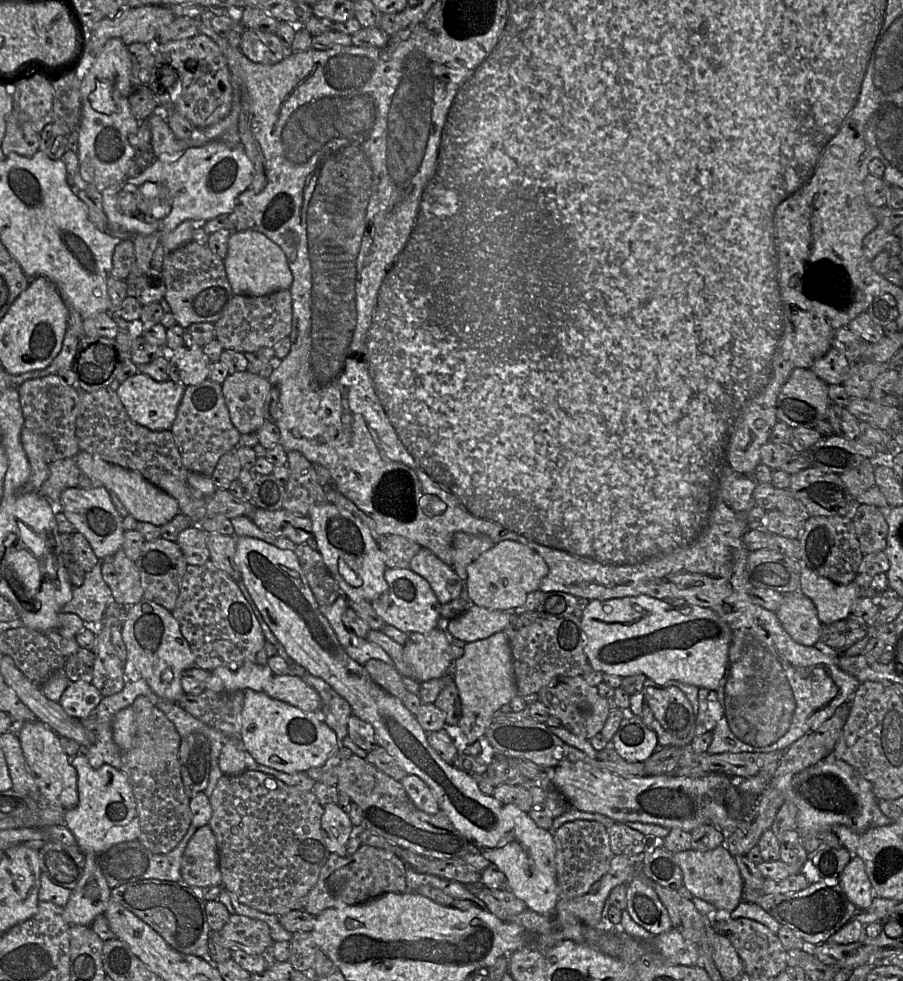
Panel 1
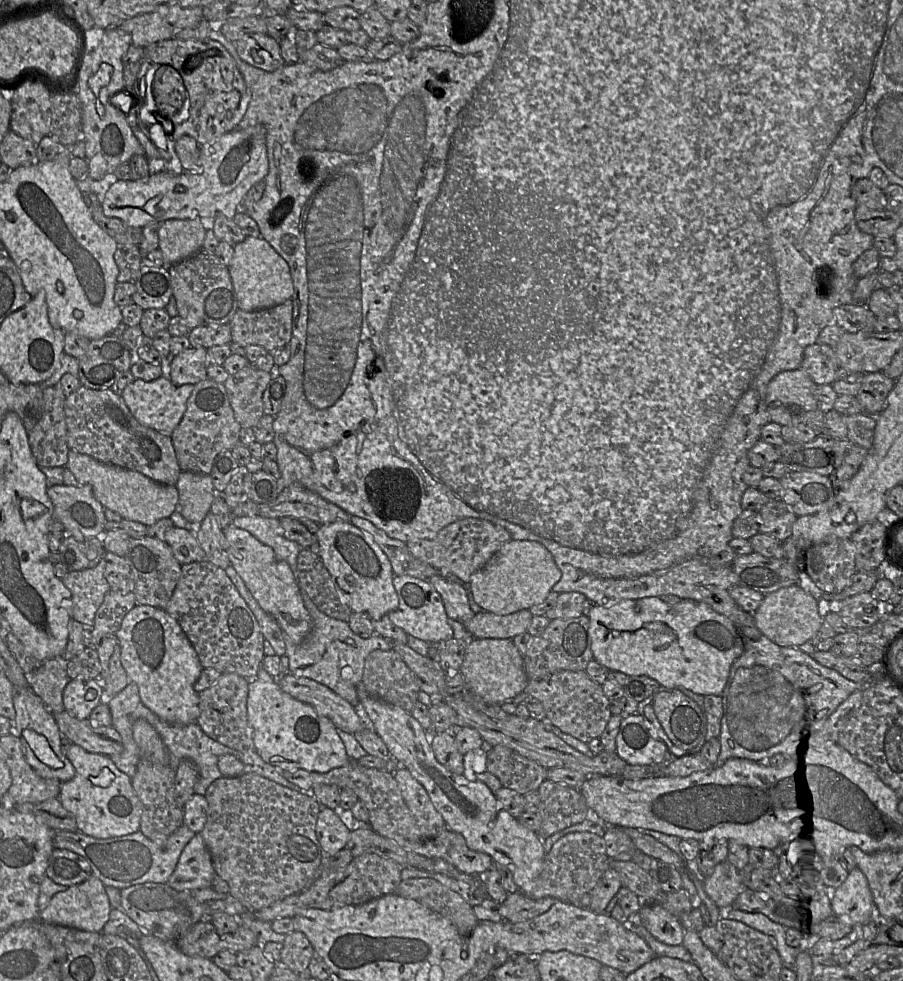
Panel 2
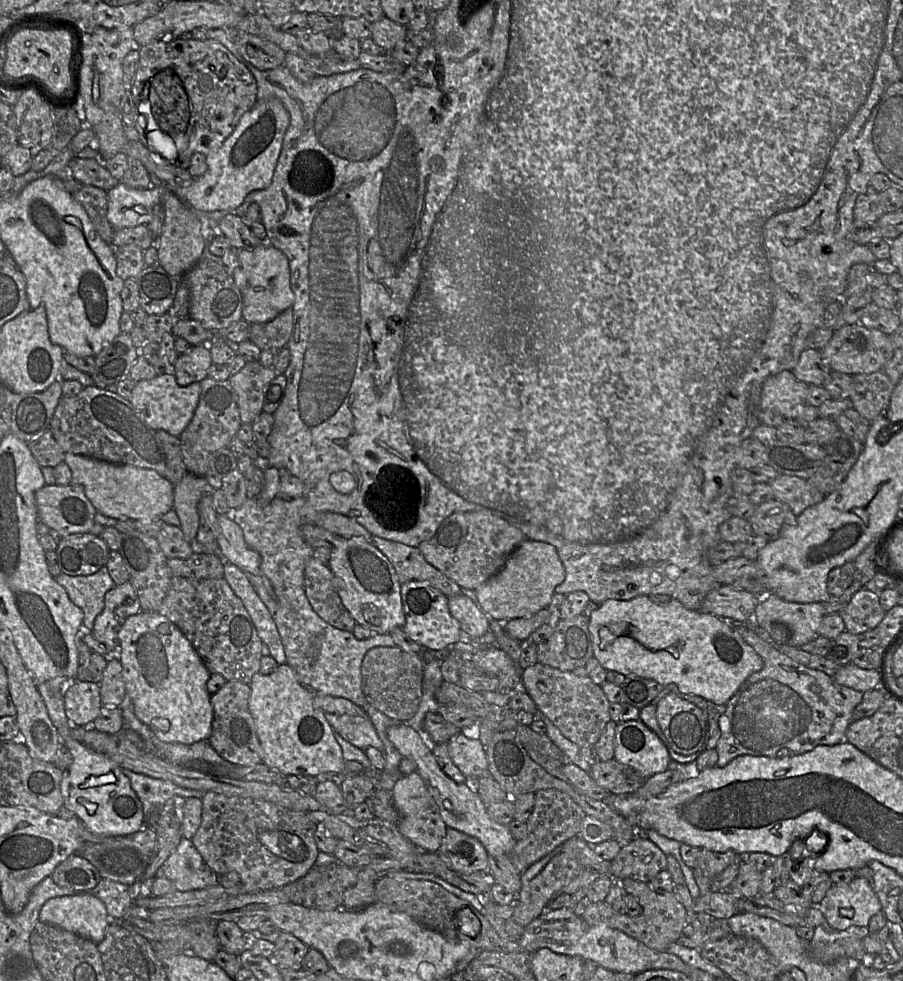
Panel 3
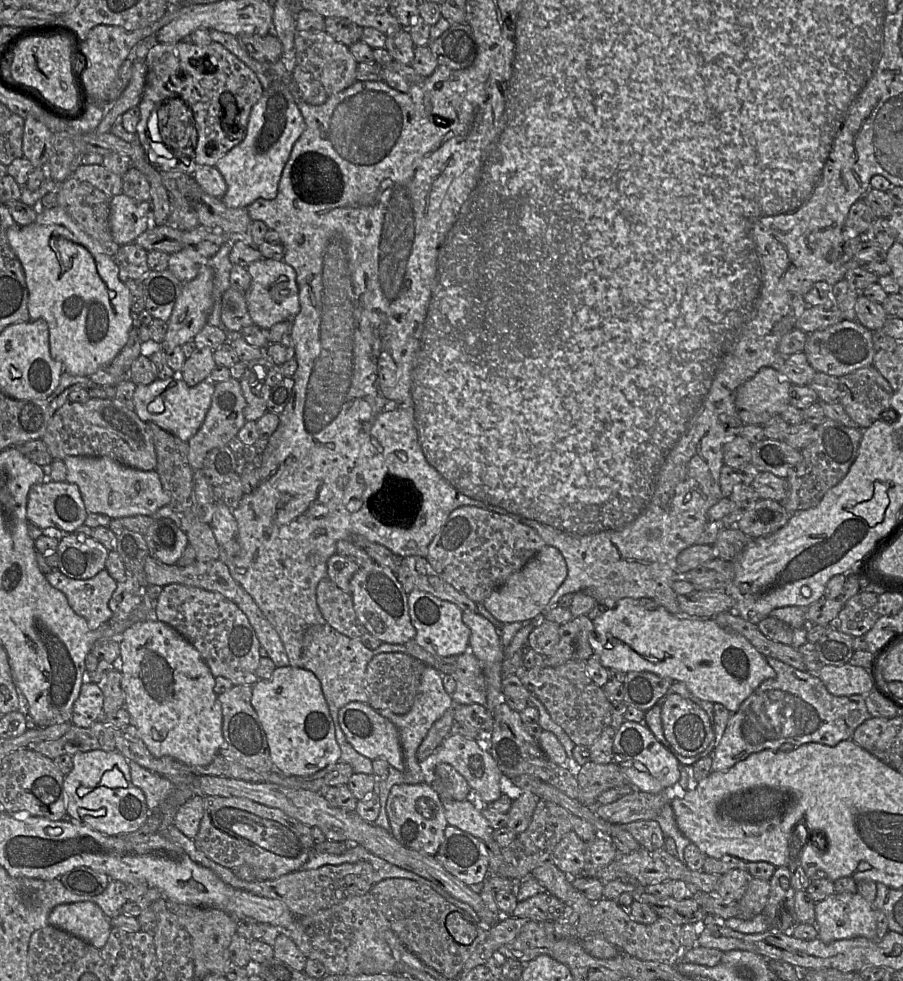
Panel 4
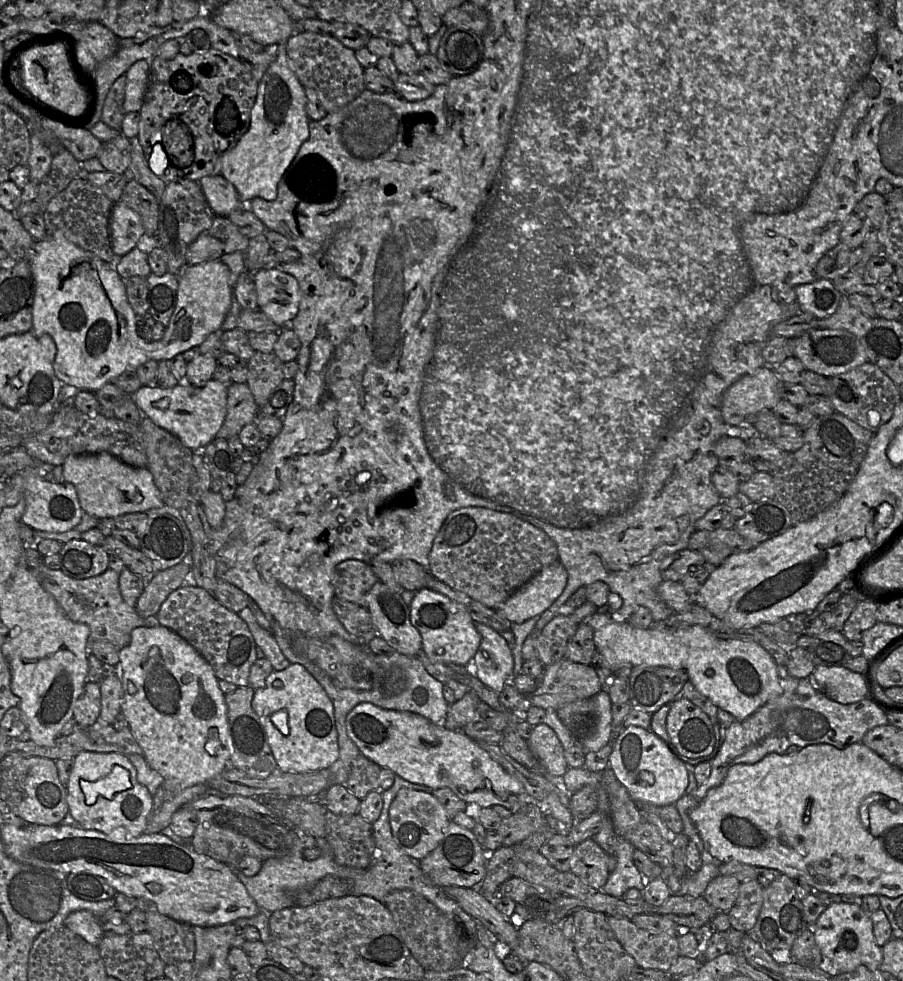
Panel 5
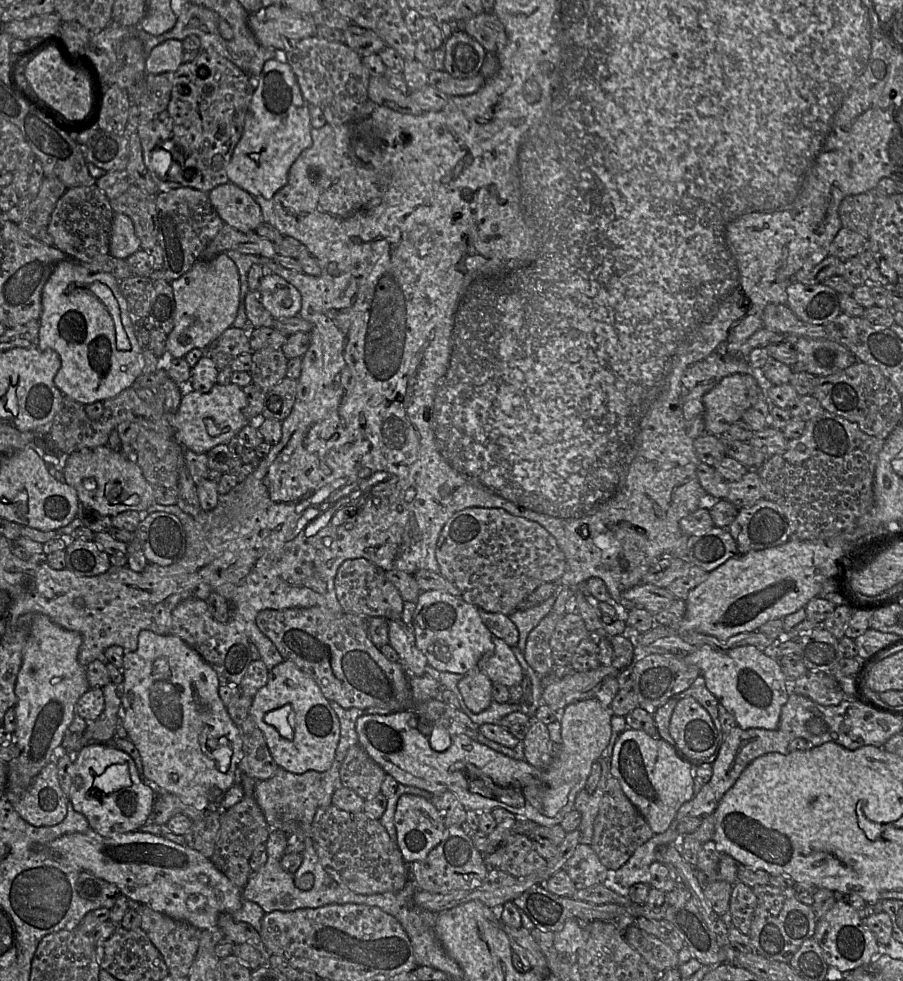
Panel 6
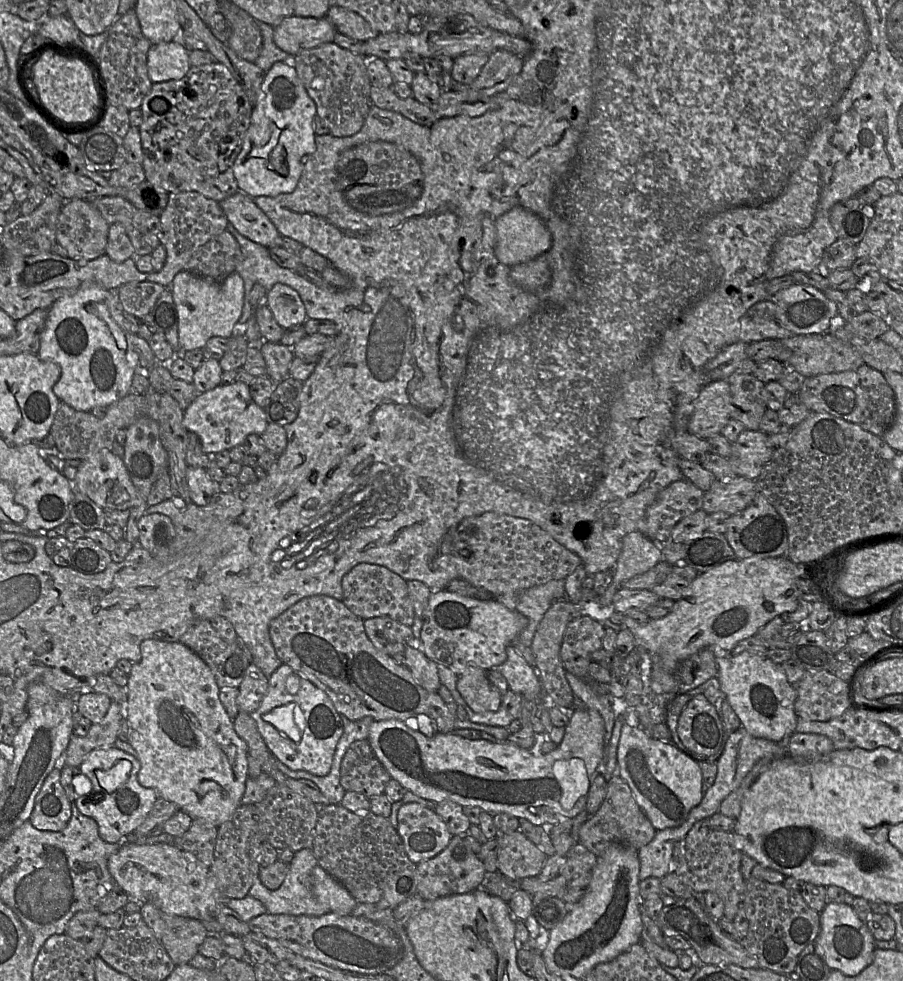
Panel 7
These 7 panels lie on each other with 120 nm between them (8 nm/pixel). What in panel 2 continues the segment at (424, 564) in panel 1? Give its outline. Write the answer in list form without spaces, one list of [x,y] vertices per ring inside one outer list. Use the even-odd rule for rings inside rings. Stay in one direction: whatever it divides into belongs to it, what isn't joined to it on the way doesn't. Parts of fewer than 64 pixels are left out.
[[[434,575],[428,582],[440,594],[447,616],[453,621],[468,621],[475,613],[471,610],[465,588],[446,577]]]

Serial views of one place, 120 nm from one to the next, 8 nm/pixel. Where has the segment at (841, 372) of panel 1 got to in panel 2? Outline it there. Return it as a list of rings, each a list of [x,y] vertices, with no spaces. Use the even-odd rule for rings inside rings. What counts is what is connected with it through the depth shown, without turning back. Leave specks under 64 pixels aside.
[[[816,343],[805,348],[801,369],[805,370],[817,385],[832,385],[840,368],[831,346]]]

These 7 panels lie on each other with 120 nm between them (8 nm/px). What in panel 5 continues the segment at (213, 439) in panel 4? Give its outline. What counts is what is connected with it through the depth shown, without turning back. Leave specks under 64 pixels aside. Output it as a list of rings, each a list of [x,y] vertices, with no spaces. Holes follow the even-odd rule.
[[[246,383],[227,385],[227,413],[216,438],[230,439],[238,436],[242,428],[256,422],[260,409]]]

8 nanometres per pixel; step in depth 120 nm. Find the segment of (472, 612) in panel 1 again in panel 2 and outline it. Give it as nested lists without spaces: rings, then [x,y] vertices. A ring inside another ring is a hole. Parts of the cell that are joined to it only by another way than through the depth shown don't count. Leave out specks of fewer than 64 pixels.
[[[519,610],[507,615],[481,611],[463,624],[475,639],[512,639],[528,630],[532,617],[529,610]]]

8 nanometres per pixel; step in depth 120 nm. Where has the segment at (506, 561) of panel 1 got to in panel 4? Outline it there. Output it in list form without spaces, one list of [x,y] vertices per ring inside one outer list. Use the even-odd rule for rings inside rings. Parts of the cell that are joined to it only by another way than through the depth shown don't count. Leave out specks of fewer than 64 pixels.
[[[545,545],[520,570],[495,589],[482,602],[486,609],[501,623],[527,623],[539,618],[547,609],[550,599],[567,576],[566,561],[555,547]]]

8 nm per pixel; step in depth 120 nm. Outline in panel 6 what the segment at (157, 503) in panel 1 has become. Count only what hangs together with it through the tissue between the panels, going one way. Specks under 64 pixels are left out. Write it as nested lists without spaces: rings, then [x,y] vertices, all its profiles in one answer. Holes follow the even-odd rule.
[[[108,445],[81,449],[67,455],[64,482],[75,488],[82,504],[101,515],[113,517],[129,510],[145,513],[155,504],[153,489],[135,459],[111,449]]]

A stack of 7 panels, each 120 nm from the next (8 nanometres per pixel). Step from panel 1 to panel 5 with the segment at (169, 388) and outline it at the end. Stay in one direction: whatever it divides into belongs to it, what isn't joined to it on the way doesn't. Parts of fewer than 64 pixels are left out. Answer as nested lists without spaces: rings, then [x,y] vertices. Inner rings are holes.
[[[214,379],[202,388],[188,384],[186,380],[172,388],[143,385],[132,397],[143,416],[176,436],[186,447],[199,452],[216,438],[224,422],[227,413],[227,385]]]

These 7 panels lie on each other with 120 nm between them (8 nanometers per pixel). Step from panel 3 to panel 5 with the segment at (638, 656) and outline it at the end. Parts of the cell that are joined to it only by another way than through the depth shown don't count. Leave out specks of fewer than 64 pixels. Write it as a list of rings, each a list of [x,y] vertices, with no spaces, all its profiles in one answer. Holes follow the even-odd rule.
[[[598,613],[585,620],[594,630],[596,651],[599,651],[609,663],[611,670],[623,666],[663,666],[684,670],[695,688],[706,696],[718,708],[731,713],[737,721],[743,721],[755,713],[769,700],[783,694],[780,668],[772,656],[759,644],[748,640],[719,638],[699,625],[676,626],[670,622],[655,623],[646,629],[634,627],[629,621],[615,622]]]

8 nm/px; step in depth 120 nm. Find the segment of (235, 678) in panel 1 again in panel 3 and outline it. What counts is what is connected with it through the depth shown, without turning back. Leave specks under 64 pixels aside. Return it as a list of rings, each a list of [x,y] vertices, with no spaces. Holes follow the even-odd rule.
[[[314,693],[314,702],[316,706],[322,710],[334,731],[338,731],[341,736],[351,744],[364,751],[368,747],[377,748],[382,752],[384,751],[383,742],[363,708],[346,698],[334,697],[320,693]]]

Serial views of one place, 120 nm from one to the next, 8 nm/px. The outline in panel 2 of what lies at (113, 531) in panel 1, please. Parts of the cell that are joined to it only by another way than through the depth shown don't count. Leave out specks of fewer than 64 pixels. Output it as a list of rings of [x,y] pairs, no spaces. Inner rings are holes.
[[[54,485],[47,488],[47,494],[54,507],[53,519],[59,520],[68,534],[74,536],[78,541],[96,536],[102,538],[107,520],[104,514],[104,507],[94,497],[90,485]]]

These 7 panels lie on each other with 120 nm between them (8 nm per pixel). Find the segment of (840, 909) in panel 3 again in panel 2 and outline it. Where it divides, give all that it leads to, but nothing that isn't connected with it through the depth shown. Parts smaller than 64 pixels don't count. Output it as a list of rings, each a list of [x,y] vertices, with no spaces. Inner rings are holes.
[[[859,867],[849,871],[845,881],[832,891],[832,910],[834,916],[848,926],[876,920],[874,897],[868,879]]]

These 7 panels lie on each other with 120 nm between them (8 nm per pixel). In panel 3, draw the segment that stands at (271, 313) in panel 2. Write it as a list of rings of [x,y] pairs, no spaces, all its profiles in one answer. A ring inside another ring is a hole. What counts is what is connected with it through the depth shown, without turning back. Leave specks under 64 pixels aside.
[[[288,308],[266,323],[250,323],[249,341],[259,349],[281,349],[288,345],[293,331],[293,309]]]

